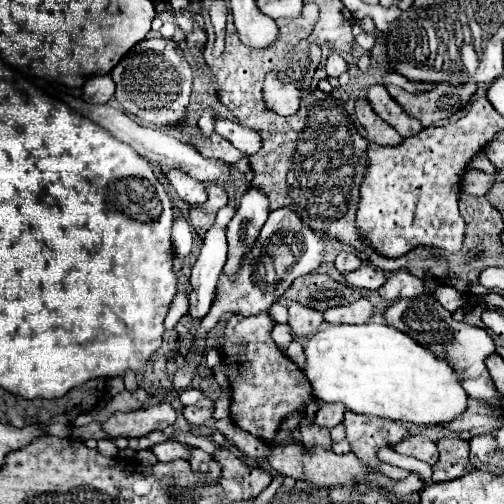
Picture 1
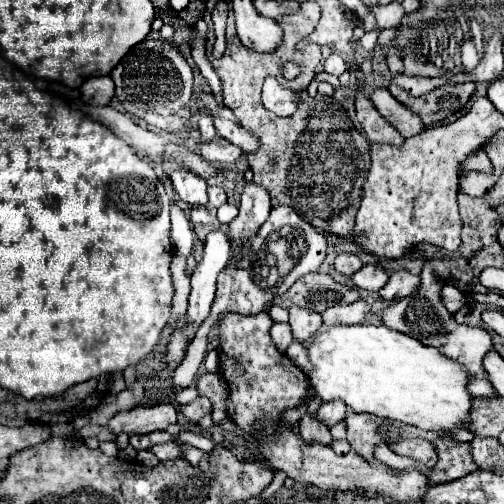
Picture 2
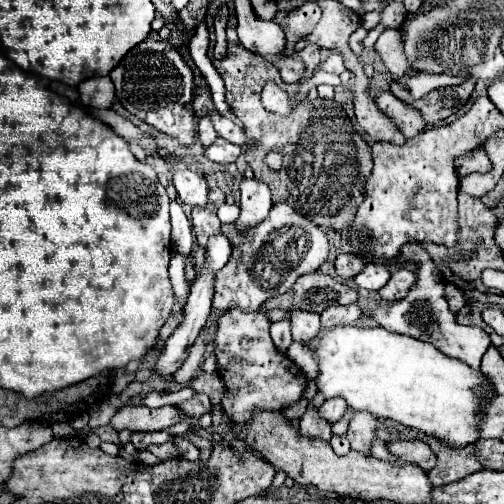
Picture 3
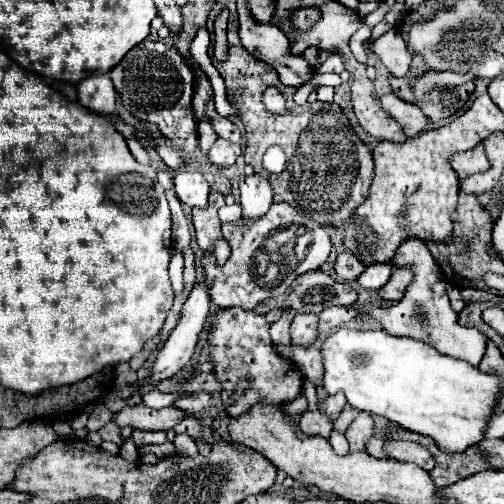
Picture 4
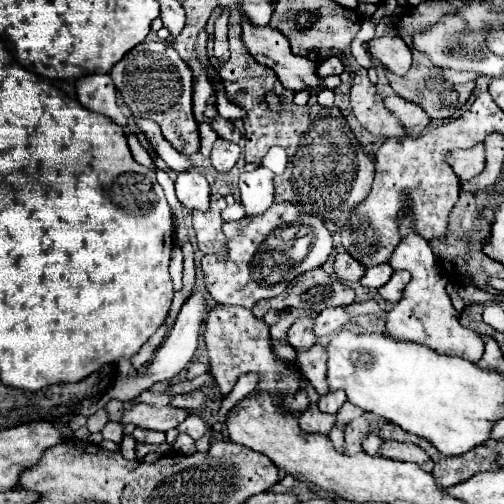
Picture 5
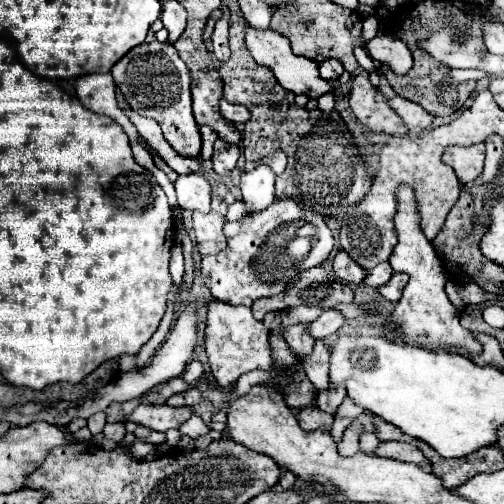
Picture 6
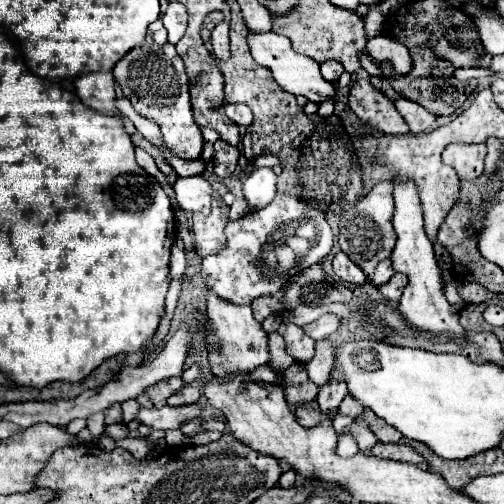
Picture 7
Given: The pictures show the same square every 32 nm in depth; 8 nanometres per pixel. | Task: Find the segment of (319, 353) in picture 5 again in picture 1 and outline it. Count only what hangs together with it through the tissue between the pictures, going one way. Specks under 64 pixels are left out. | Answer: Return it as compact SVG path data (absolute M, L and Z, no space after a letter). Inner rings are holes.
M292 342L290 346L288 346L288 350L286 350L286 356L292 360L292 362L296 362L300 368L302 368L302 364L304 364L304 352L302 352L302 346L300 346L300 342Z

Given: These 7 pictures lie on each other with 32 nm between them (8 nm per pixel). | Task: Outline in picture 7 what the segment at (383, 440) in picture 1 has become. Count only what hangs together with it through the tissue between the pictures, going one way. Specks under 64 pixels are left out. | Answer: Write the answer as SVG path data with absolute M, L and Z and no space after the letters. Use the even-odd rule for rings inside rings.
M342 434L338 438L338 454L342 458L348 458L348 456L358 454L358 444L356 444L356 438L352 434Z

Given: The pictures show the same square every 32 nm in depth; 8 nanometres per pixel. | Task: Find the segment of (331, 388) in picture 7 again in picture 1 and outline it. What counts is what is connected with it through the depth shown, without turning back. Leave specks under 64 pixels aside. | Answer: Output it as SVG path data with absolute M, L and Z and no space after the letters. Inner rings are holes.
M324 404L318 412L316 412L316 426L322 426L322 428L328 428L332 430L334 426L338 426L344 418L344 406L342 404Z

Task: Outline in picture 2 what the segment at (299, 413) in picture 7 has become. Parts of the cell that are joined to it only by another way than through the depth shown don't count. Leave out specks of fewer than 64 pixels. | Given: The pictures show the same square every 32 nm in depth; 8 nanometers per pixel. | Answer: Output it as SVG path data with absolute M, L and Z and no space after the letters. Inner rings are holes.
M306 414L306 416L300 420L298 428L300 428L300 436L302 436L304 442L308 442L308 444L320 442L320 444L330 446L330 442L332 442L330 428L324 426L324 424L320 424L314 416L308 416L308 414Z

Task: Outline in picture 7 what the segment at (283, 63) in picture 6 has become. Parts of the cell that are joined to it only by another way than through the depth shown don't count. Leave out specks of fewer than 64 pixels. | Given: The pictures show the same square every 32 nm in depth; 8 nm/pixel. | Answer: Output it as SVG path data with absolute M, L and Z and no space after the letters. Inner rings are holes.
M248 32L248 46L250 46L250 52L252 52L252 58L260 64L260 66L266 66L274 80L280 84L282 90L290 92L290 94L302 94L306 96L310 102L316 102L320 104L324 98L334 98L336 96L336 88L332 82L326 82L322 76L320 76L320 66L316 60L308 58L308 56L300 56L296 52L292 52L292 46L290 46L290 40L276 34L276 32Z

